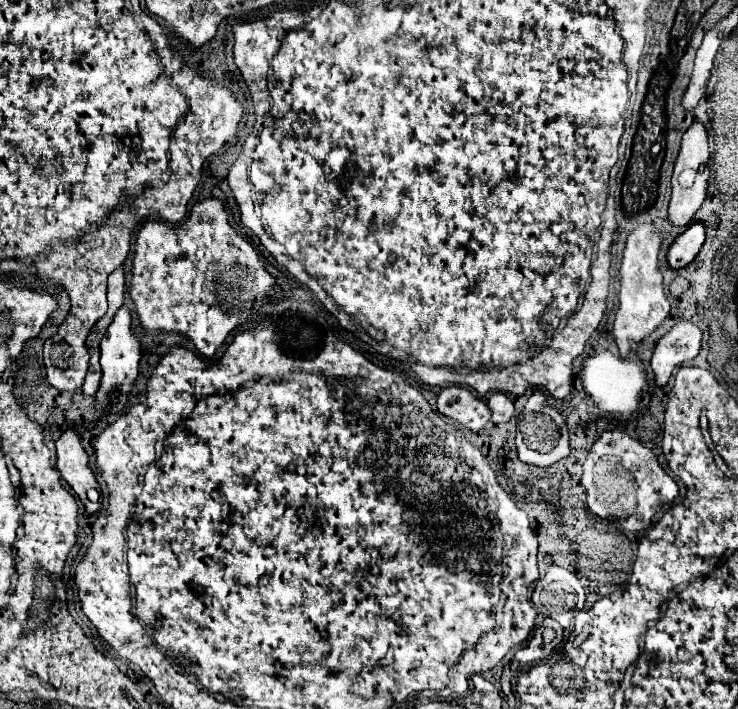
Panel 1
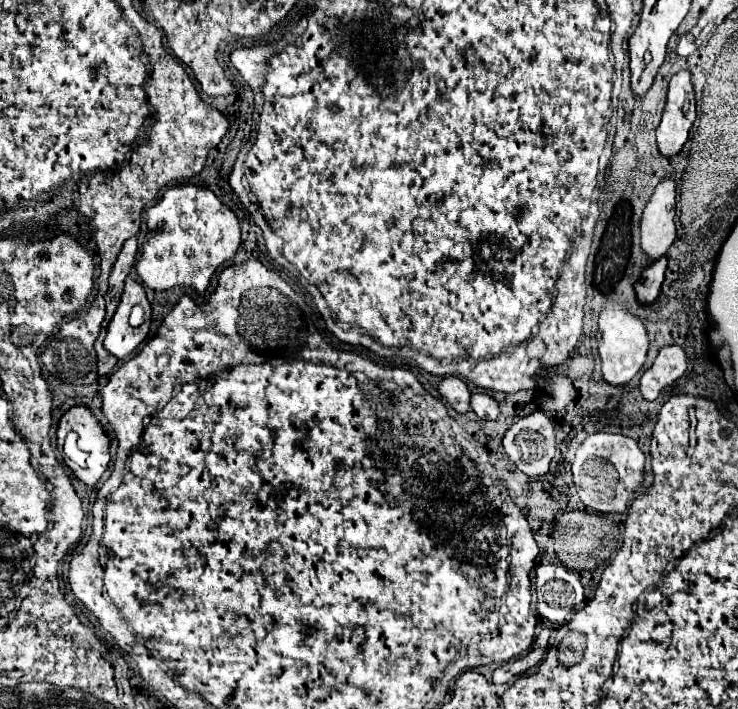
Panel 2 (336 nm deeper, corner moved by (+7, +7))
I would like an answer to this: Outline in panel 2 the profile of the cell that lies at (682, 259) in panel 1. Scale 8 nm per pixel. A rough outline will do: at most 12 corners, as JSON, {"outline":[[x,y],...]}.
{"outline":[[667,259],[651,263],[635,283],[641,305],[651,305],[661,293]]}

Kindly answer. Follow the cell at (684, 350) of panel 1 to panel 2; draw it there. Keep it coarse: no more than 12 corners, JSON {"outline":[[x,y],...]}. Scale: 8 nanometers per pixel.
{"outline":[[663,347],[641,377],[641,395],[655,401],[687,369],[685,351]]}

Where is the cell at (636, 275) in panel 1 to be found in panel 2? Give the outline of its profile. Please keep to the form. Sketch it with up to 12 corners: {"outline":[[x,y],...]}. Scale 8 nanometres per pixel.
{"outline":[[621,303],[599,315],[603,379],[629,383],[645,363],[649,339]]}

